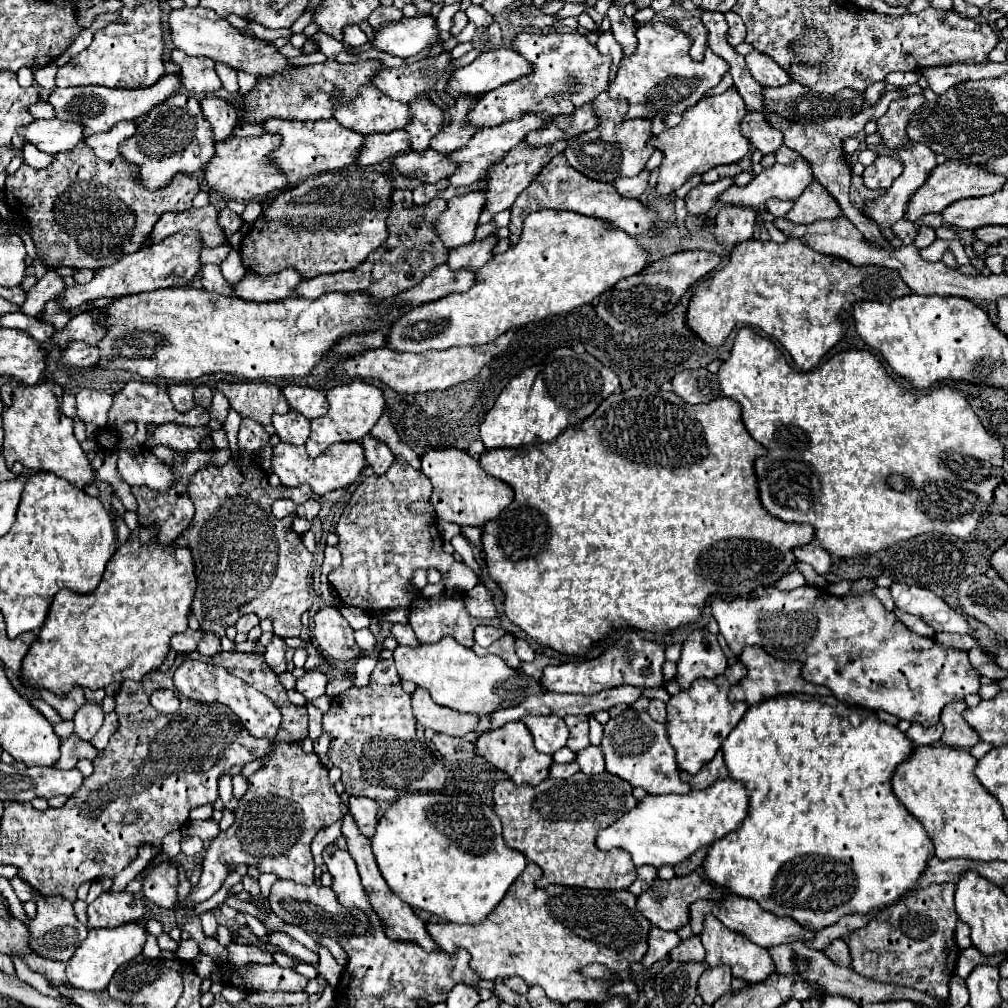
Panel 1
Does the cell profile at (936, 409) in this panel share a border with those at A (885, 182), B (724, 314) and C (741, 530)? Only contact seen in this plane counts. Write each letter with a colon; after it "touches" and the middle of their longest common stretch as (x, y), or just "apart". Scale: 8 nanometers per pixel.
A: apart
B: touches (809, 370)
C: touches (756, 473)

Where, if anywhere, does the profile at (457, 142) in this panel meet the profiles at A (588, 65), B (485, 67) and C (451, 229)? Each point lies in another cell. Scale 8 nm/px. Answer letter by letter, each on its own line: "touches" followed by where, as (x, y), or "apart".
A: touches (466, 113)
B: touches (467, 95)
C: apart

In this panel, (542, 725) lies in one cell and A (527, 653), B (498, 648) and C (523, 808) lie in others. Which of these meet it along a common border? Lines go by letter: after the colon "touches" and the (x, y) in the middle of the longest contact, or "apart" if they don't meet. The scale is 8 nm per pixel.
A: apart
B: apart
C: apart

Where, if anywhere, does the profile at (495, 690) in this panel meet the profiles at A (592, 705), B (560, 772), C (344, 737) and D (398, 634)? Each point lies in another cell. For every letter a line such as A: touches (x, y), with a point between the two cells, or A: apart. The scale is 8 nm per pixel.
A: touches (517, 704)
B: apart
C: touches (396, 669)
D: touches (409, 646)

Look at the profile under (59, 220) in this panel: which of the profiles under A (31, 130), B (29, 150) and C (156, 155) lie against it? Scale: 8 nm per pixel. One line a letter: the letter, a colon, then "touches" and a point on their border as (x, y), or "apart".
A: touches (69, 148)
B: touches (39, 168)
C: touches (158, 189)

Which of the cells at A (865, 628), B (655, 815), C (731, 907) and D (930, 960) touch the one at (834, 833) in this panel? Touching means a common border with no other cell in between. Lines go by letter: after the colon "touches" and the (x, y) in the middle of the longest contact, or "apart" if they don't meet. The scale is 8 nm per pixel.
A: touches (852, 705)
B: touches (746, 811)
C: touches (768, 910)
D: touches (894, 903)

